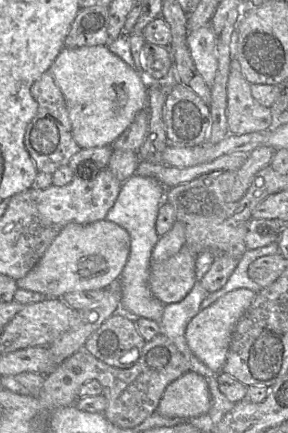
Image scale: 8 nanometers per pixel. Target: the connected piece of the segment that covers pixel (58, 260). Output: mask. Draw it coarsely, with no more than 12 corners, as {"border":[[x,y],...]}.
{"border":[[106,219],[68,223],[18,287],[105,290],[130,253]]}

